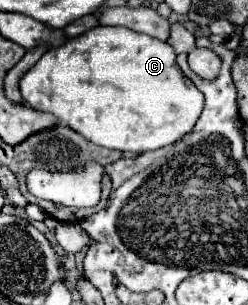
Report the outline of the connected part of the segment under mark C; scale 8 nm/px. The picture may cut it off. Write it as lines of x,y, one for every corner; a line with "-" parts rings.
100,25
90,33
86,31
84,35
70,39
58,49
46,51
40,61
20,79
20,93
28,105
38,111
52,113
64,127
72,127
88,141
106,149
134,155
156,151
180,141
188,131
192,131
204,109
204,95
180,71
174,49
164,41
126,27

